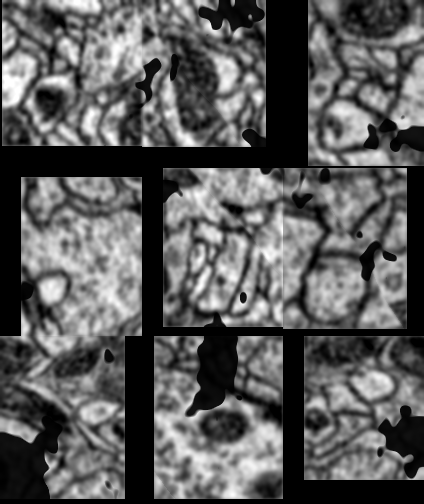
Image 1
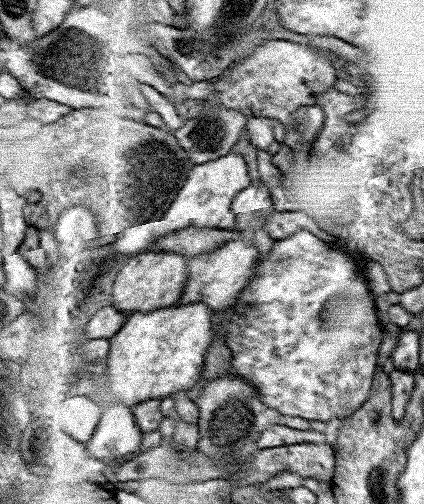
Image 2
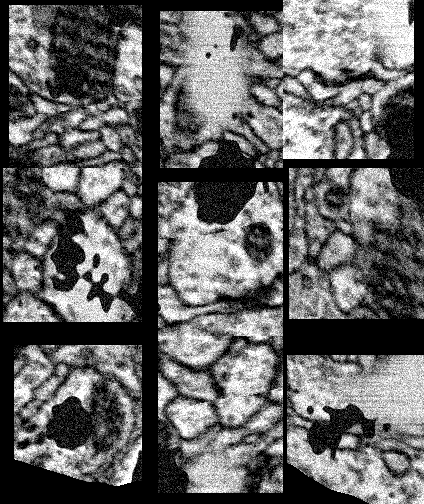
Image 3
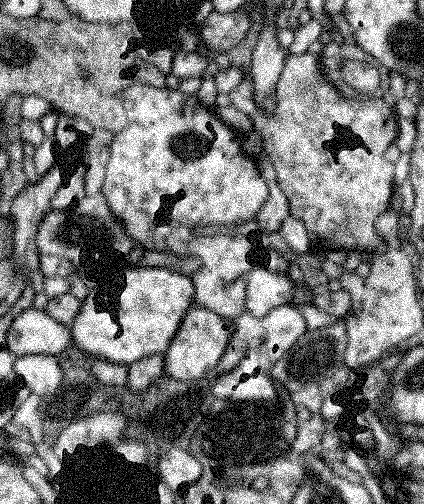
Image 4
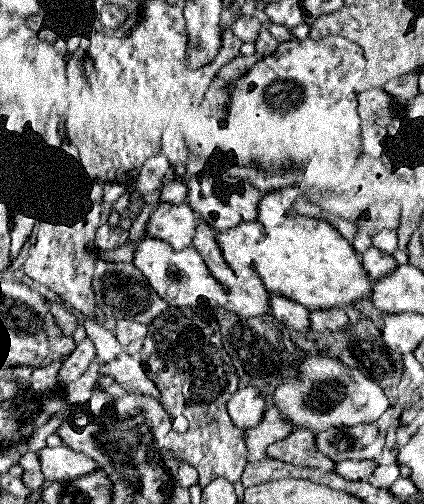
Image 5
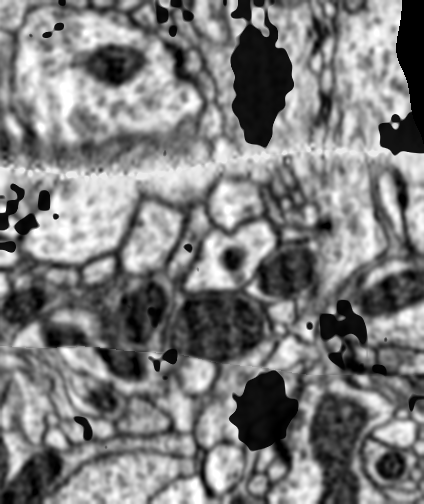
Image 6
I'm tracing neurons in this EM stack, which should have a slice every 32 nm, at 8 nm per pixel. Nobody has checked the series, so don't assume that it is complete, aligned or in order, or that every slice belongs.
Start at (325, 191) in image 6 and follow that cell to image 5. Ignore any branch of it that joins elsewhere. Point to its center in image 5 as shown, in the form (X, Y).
(63, 256)

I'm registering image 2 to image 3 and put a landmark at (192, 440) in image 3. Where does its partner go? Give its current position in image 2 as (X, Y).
(243, 152)

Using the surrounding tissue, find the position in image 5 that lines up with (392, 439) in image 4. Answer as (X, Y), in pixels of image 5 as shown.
(40, 376)

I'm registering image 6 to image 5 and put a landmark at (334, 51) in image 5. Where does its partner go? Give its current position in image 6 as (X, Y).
(56, 18)

